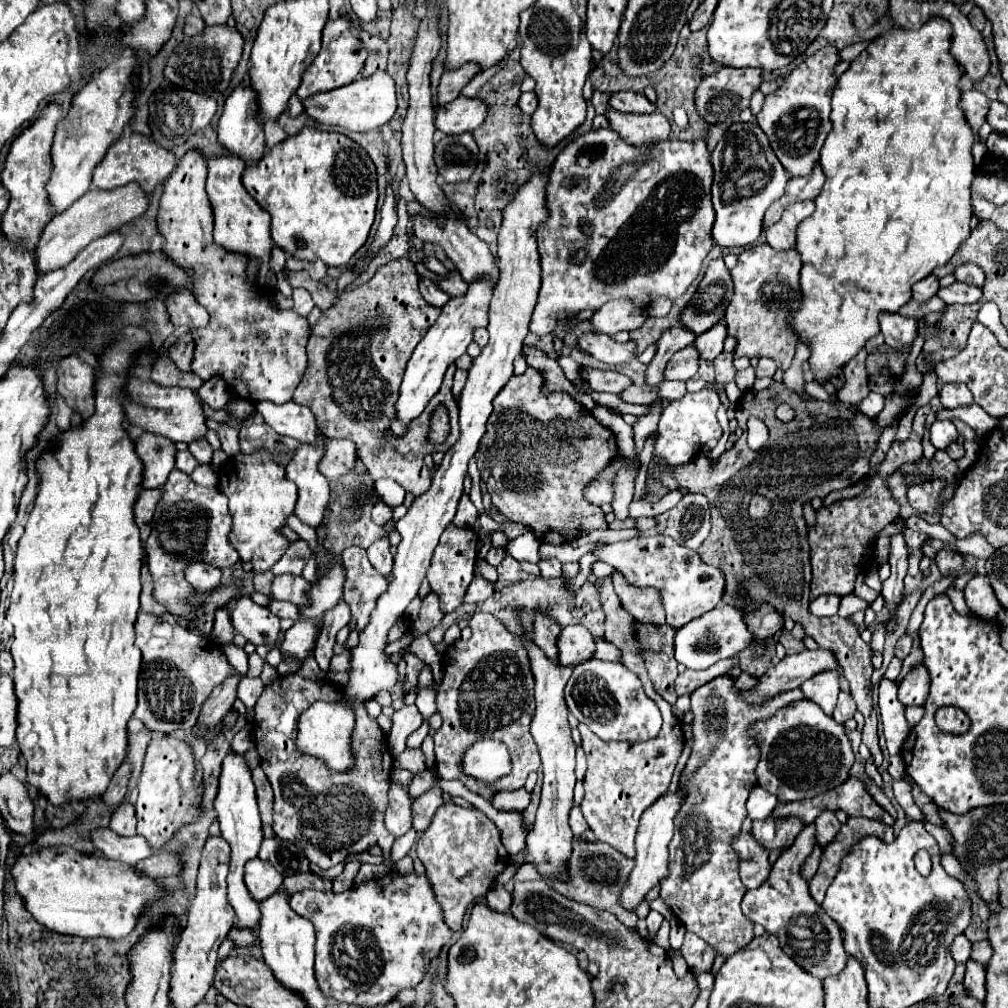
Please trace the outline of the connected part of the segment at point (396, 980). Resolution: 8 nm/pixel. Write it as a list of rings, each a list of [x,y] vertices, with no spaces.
[[[389,871],[385,877],[365,881],[343,893],[303,889],[291,895],[289,905],[315,927],[315,977],[323,995],[361,1007],[385,1005],[399,991],[417,987],[425,977],[431,959],[437,957],[447,939],[453,935],[443,919],[443,909],[435,899],[431,881],[427,875],[417,873],[401,875],[397,871]]]

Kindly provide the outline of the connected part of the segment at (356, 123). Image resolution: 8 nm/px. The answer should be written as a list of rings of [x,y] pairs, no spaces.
[[[377,71],[371,77],[357,79],[349,83],[347,87],[339,87],[335,91],[315,93],[303,99],[305,113],[323,123],[333,127],[343,127],[349,131],[371,131],[385,125],[397,111],[397,99],[395,99],[395,81],[387,71]]]

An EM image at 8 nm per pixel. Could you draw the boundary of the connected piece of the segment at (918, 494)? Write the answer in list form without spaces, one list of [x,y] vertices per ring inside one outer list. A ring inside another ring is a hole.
[[[933,479],[933,481],[927,481],[923,485],[913,485],[907,493],[911,507],[921,511],[921,513],[933,513],[943,487],[945,487],[943,479]]]

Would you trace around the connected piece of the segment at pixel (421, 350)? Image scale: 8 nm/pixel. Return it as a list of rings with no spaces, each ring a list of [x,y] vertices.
[[[485,277],[485,279],[471,283],[465,297],[449,299],[445,303],[441,317],[433,323],[433,327],[427,331],[427,335],[421,339],[421,343],[415,347],[415,351],[407,363],[403,383],[399,387],[399,399],[395,403],[395,419],[391,421],[391,425],[387,429],[389,437],[403,437],[407,433],[409,423],[423,413],[427,403],[439,391],[447,367],[467,351],[469,343],[473,341],[473,331],[477,327],[487,327],[487,309],[489,309],[493,287],[495,285],[491,283],[491,279]]]

